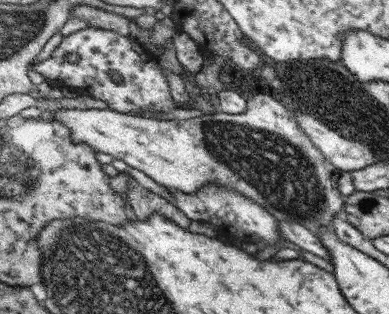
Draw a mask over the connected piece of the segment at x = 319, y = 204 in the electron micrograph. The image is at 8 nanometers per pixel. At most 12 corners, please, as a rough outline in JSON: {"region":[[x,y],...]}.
{"region":[[269,95],[160,120],[61,108],[157,185],[217,183],[314,234],[339,172]]}

